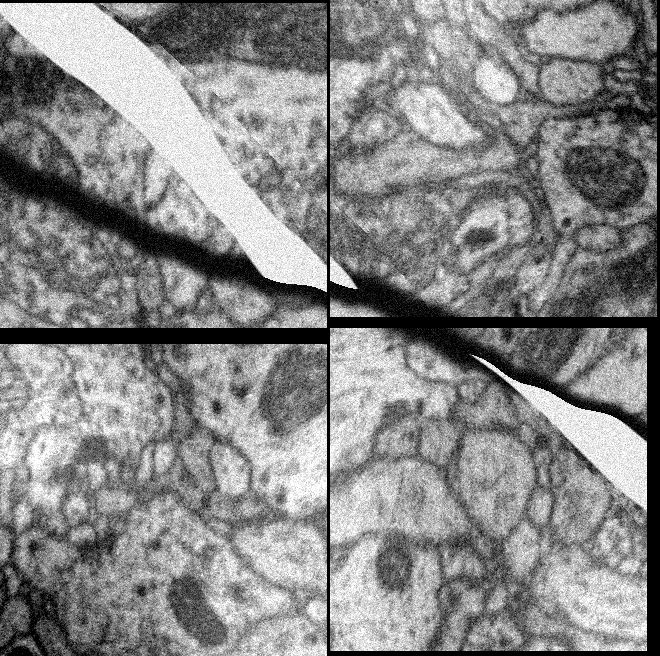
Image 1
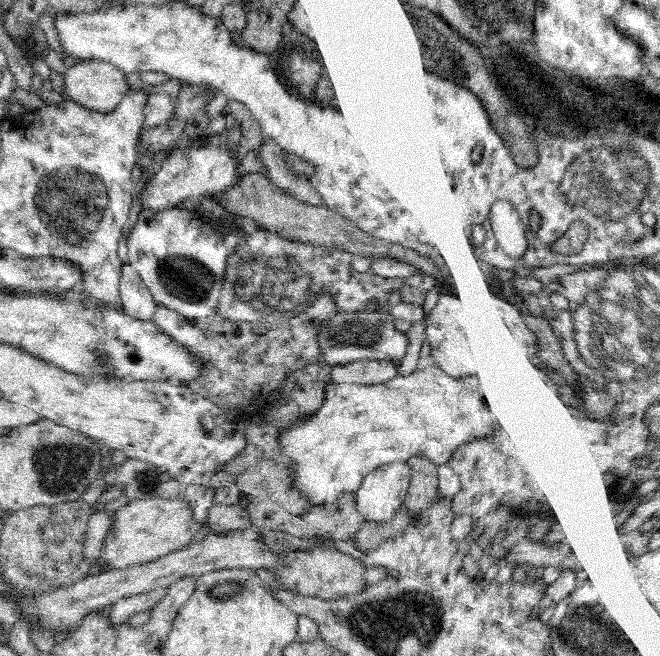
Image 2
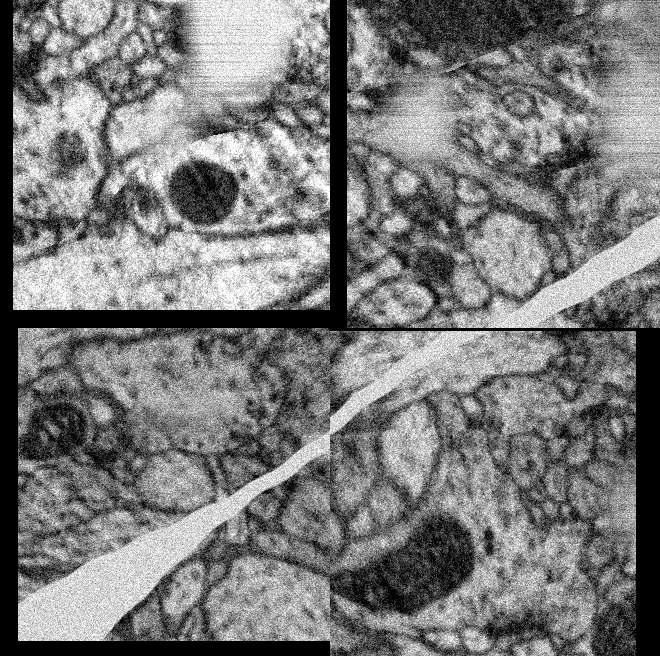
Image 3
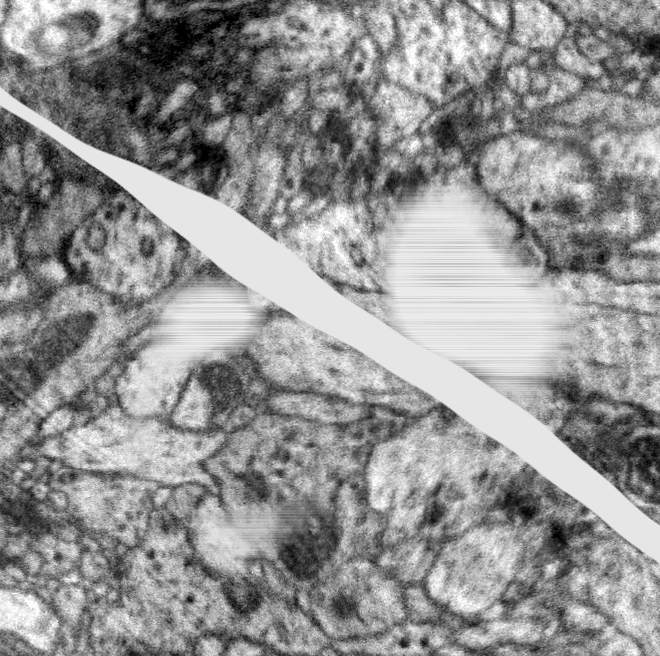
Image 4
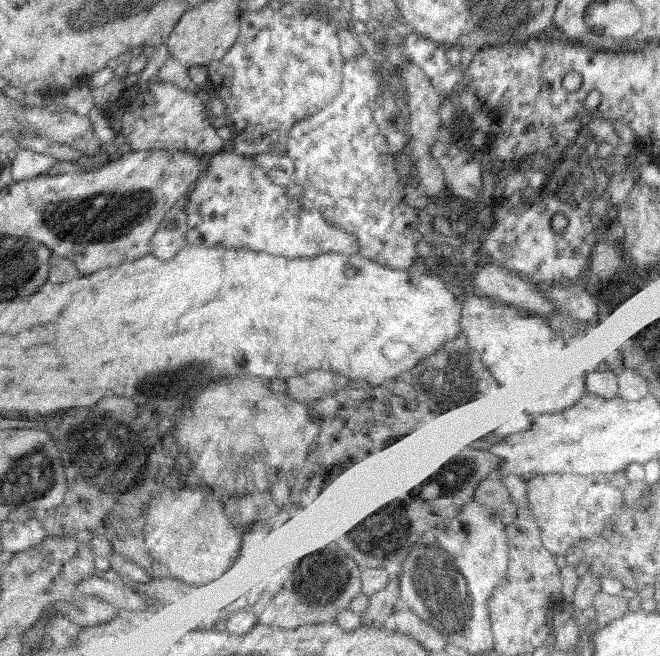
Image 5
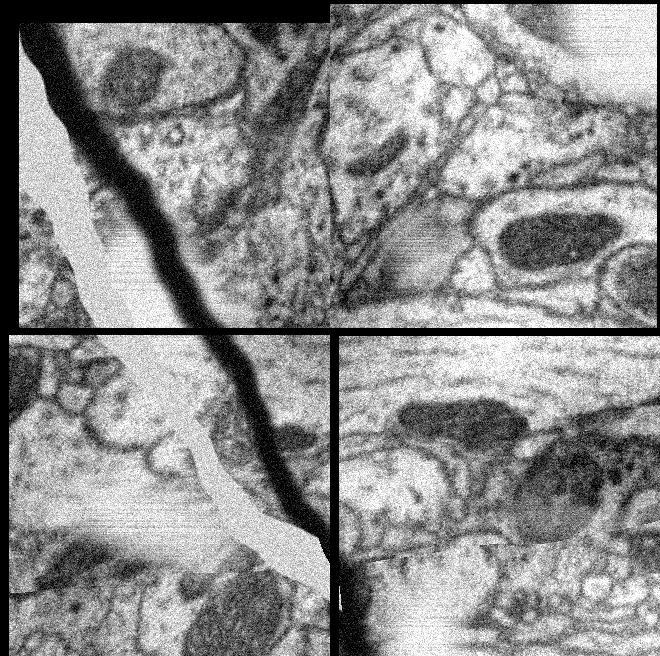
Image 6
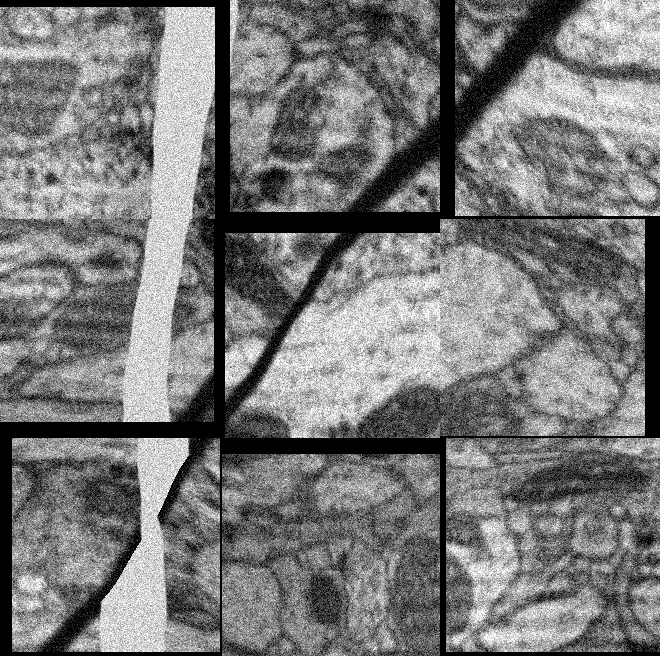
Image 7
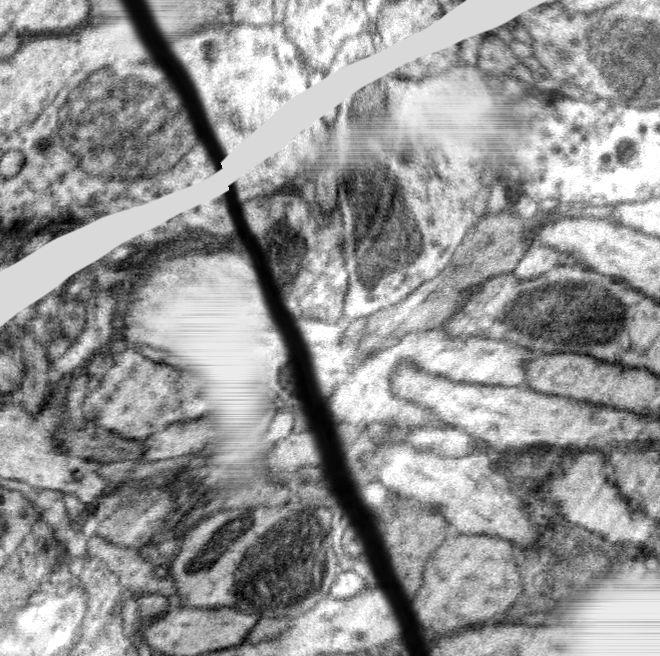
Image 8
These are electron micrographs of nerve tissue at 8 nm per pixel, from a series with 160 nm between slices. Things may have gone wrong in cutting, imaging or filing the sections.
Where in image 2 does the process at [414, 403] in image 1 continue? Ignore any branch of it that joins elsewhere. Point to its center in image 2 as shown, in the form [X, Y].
[333, 447]

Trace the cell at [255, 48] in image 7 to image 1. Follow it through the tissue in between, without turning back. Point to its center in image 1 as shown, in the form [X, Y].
[565, 83]

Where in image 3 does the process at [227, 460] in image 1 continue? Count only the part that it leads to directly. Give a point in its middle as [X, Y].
[410, 440]

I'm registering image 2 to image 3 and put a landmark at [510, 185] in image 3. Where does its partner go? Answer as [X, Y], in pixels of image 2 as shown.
[497, 280]

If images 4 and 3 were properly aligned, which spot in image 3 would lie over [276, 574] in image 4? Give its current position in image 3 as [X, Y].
[368, 525]

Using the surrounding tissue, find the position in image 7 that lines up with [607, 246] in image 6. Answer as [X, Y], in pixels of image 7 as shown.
[55, 273]

